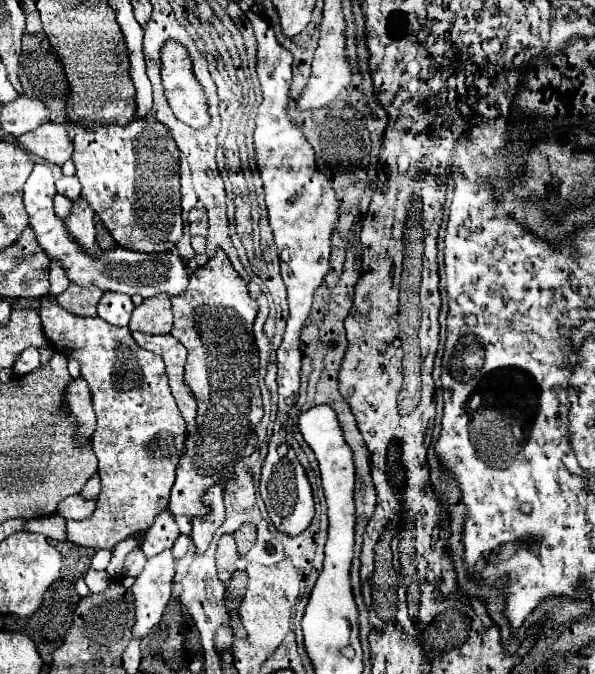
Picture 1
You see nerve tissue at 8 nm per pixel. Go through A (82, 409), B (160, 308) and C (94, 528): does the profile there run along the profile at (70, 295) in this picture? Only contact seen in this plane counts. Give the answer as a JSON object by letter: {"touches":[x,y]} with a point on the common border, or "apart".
{"A":"apart","B":"apart","C":{"touches":[71,311]}}

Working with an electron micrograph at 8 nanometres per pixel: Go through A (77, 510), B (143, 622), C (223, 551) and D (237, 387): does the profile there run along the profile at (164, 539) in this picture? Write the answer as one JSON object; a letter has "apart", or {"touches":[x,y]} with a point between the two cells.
{"A":"apart","B":{"touches":[159,553]},"C":"apart","D":{"touches":[171,511]}}

